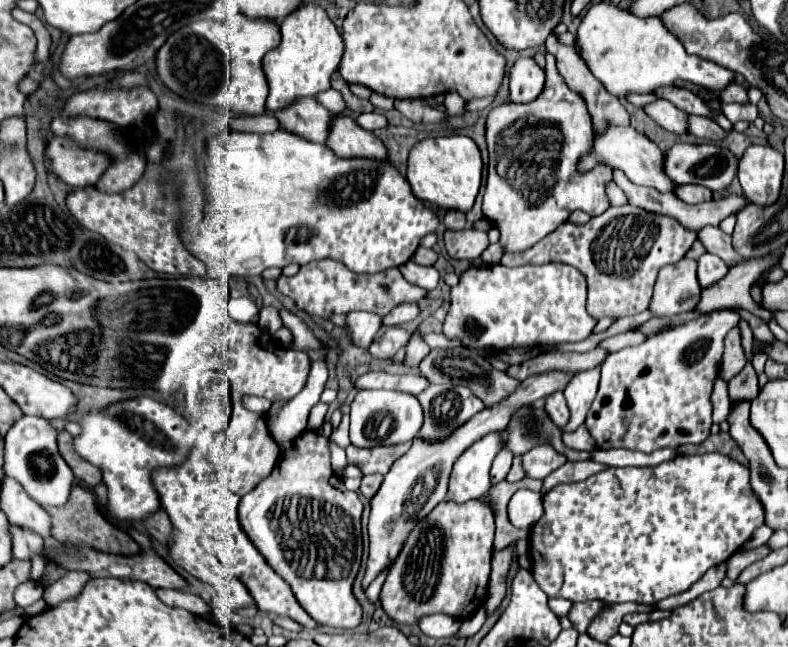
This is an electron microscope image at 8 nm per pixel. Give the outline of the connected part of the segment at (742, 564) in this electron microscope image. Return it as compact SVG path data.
M759 546L759 548L739 550L739 552L735 552L735 554L727 560L727 572L725 572L725 576L731 578L731 580L735 580L735 578L741 574L743 568L747 568L749 564L761 560L761 558L767 556L769 552L771 552L771 550L769 550L767 546Z

